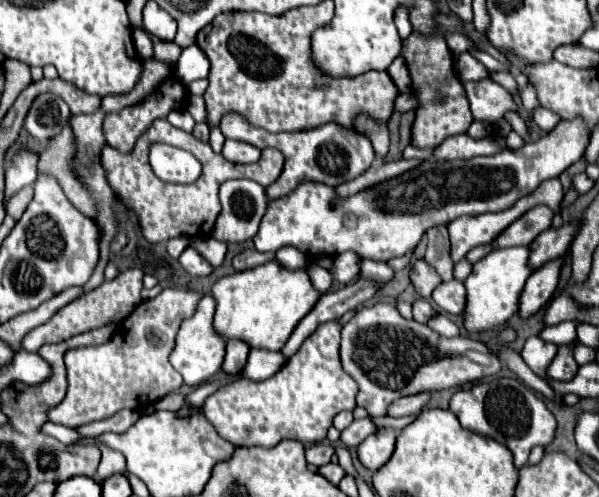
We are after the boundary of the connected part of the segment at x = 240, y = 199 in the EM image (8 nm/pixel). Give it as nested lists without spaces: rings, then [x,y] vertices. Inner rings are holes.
[[[227,180],[221,184],[221,216],[215,222],[213,238],[223,242],[243,242],[255,236],[267,210],[265,188],[253,180]]]

